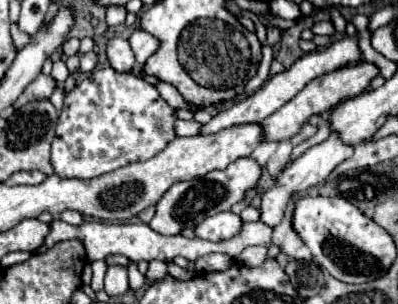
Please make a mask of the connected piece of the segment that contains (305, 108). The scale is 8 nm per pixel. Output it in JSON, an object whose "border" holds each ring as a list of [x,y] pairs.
{"border":[[[367,61],[357,65],[357,67],[343,67],[337,69],[333,73],[321,75],[317,79],[313,79],[301,93],[297,93],[287,105],[283,105],[279,111],[275,111],[273,115],[269,115],[269,119],[261,121],[263,127],[263,141],[285,141],[291,139],[293,135],[297,135],[297,131],[301,131],[301,127],[309,121],[311,115],[321,115],[325,111],[331,111],[335,105],[339,105],[345,99],[357,97],[361,95],[361,91],[369,85],[369,81],[373,77],[379,75],[379,69],[375,65],[369,65]]]}

